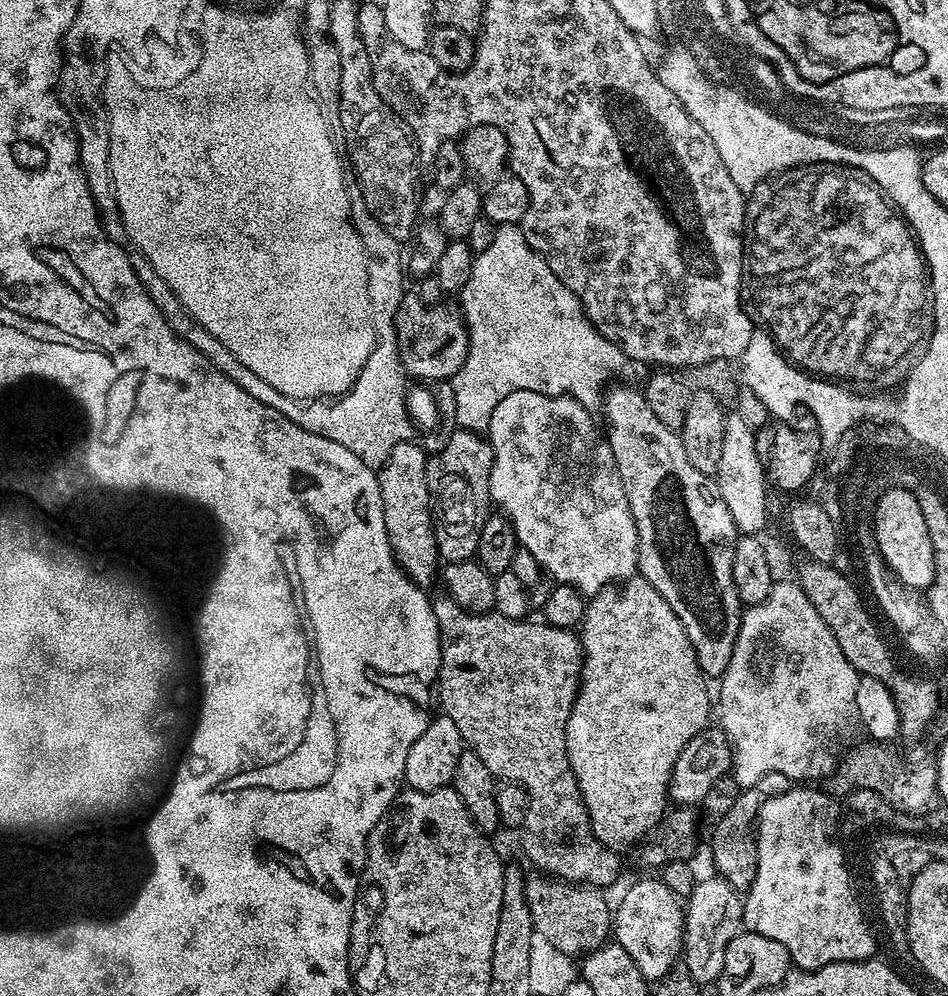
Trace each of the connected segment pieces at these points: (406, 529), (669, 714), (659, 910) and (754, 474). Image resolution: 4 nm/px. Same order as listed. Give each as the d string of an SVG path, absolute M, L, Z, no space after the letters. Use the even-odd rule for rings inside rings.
M404 440L398 446L394 446L394 450L390 450L390 458L386 458L378 472L388 541L397 564L404 569L409 579L419 586L428 586L428 583L438 576L438 564L436 568L438 532L434 527L432 495L428 492L426 482L427 465L426 452L423 452L416 442Z
M629 578L619 586L603 588L602 591L591 597L583 609L578 635L582 649L582 667L576 701L572 703L570 718L566 722L568 761L572 767L580 797L584 799L592 833L596 835L598 842L602 842L613 852L620 854L623 853L623 848L635 849L647 837L644 835L655 824L657 827L663 821L666 809L670 804L668 783L672 777L674 762L678 758L678 754L682 754L682 750L690 742L690 738L694 738L699 732L709 727L708 688L704 685L706 677L698 666L696 652L690 646L690 638L686 638L686 630L682 626L682 622L678 622L678 614L674 614L674 610L670 610L670 602L666 602L666 598L662 598L662 594L658 594L658 590L654 590L654 586L650 586L650 582L643 578Z
M659 878L640 880L614 908L614 940L622 945L626 954L634 958L634 966L645 980L661 980L669 970L677 967L684 947L685 905Z
M739 414L729 415L726 419L726 438L722 442L722 462L715 474L715 481L720 486L722 502L734 518L737 533L755 536L763 533L764 523L768 520L768 492L766 468L762 456L756 453L754 430Z

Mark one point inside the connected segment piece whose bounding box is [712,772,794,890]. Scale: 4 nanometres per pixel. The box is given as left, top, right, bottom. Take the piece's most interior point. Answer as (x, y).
(734, 854)

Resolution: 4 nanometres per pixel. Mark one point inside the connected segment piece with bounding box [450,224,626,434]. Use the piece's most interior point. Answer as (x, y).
(526, 331)

